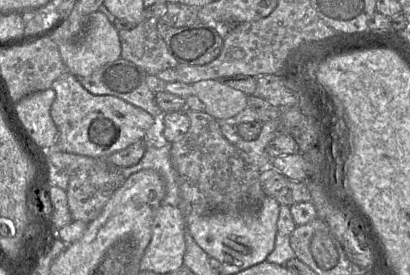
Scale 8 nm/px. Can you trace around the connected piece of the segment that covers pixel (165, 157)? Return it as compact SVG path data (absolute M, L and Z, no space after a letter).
M167 143L162 147L147 147L146 152L140 161L127 168L123 168L123 176L127 179L132 174L143 170L155 170L164 180L166 194L161 205L178 206L180 203L180 189L178 174L172 166L170 150L172 143Z

